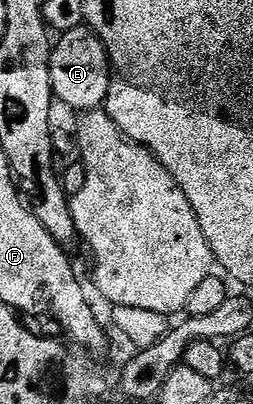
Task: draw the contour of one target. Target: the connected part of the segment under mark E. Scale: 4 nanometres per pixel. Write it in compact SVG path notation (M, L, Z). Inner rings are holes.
M81 26L63 33L55 41L50 62L52 94L68 108L76 112L91 113L105 103L108 89L112 86L112 69L108 62L108 52L96 33L87 26Z

